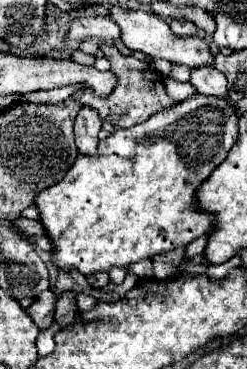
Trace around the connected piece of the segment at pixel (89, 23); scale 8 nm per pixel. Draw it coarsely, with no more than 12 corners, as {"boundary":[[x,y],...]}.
{"boundary":[[105,16],[75,18],[67,30],[69,40],[119,38],[115,22]]}

